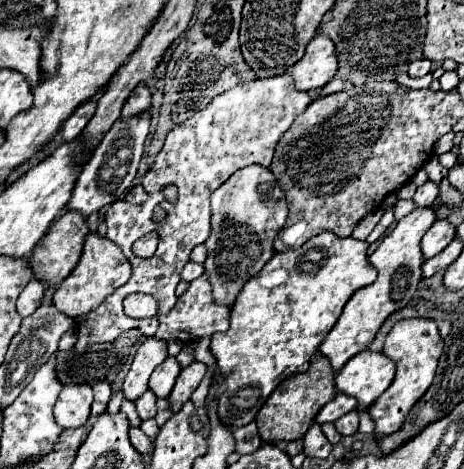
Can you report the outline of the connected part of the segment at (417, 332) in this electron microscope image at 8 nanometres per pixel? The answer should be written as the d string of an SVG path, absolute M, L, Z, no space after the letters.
M409 318L397 322L391 328L391 332L385 338L383 354L395 362L397 372L391 386L377 398L377 402L373 402L373 406L369 406L369 414L375 420L373 436L389 434L401 428L401 422L405 422L405 414L409 414L413 402L417 402L417 398L421 398L421 394L425 394L425 390L431 386L441 352L443 340L439 336L437 322L431 318Z

